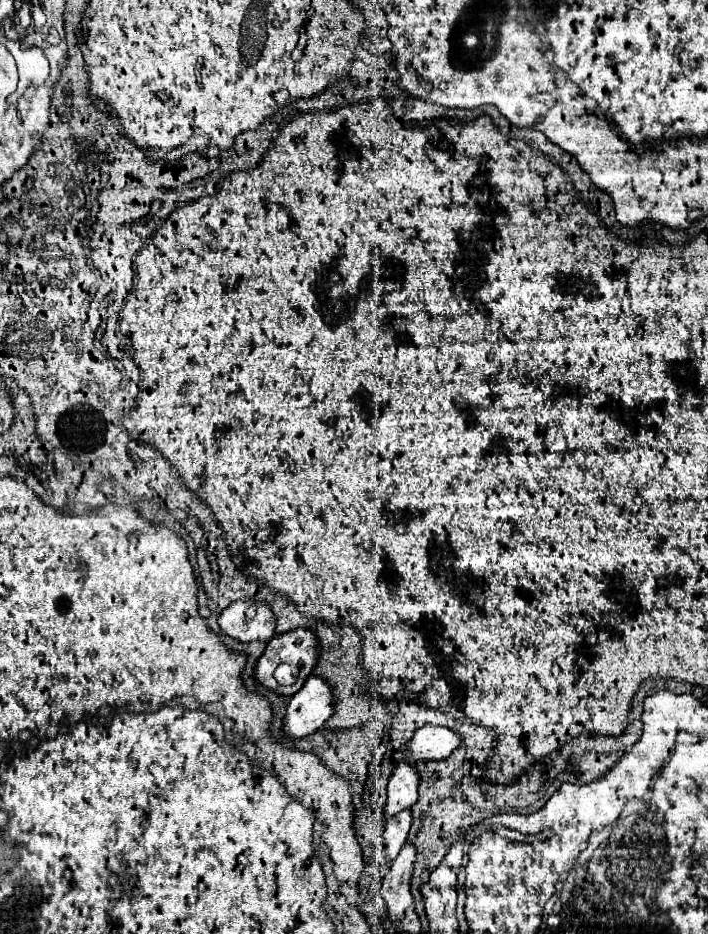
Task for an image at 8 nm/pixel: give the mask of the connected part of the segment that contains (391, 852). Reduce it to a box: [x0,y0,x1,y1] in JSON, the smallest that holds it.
[384,810,412,860]

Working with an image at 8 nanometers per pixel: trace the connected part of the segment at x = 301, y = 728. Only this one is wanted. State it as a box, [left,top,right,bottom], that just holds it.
[284,676,336,738]

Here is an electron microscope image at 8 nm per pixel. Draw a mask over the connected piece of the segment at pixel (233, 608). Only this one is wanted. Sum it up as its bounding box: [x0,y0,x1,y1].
[218,600,276,640]

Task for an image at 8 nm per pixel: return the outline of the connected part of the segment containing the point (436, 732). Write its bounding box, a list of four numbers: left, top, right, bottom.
[406,724,464,760]

